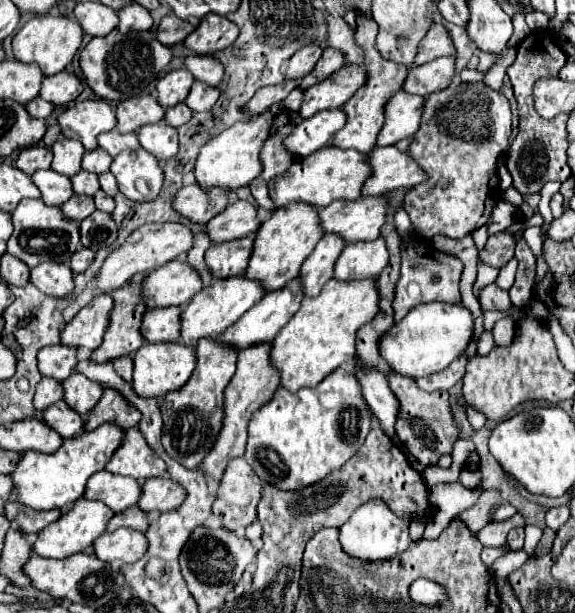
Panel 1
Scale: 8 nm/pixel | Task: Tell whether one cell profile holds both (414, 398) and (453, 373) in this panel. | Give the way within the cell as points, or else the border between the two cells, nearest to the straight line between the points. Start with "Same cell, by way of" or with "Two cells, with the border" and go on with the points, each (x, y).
Two cells, with the border (416, 380), (416, 383), (419, 385), (419, 388), (423, 389), (424, 391), (427, 391), (428, 393), (433, 393), (436, 391), (448, 392)

